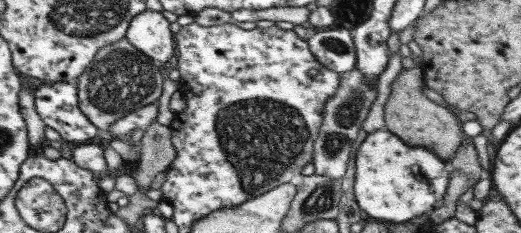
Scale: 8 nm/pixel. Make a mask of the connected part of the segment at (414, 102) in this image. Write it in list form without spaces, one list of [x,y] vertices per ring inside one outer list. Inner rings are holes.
[[[420,66],[402,69],[389,86],[389,95],[384,104],[384,126],[407,147],[426,147],[441,161],[449,162],[456,148],[461,145],[463,132],[455,116],[448,109],[439,107],[423,96],[424,82]]]

